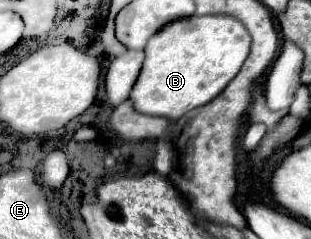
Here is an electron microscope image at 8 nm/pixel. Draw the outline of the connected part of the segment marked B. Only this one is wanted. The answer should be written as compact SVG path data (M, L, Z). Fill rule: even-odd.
M190 16L182 20L174 20L166 24L166 28L158 30L144 46L144 64L132 86L130 102L136 112L148 116L164 116L168 120L178 120L184 112L190 112L198 106L208 104L216 98L228 82L238 74L244 60L250 52L250 36L240 20L232 16Z

